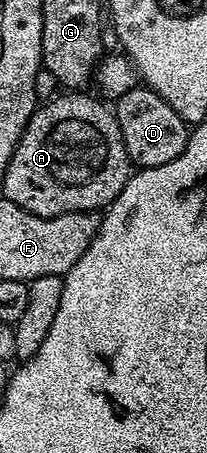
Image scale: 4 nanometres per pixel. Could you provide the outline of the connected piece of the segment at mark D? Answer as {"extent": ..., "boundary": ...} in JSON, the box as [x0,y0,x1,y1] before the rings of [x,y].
{"extent":[113,84,189,169],"boundary":[[[136,84],[135,88],[125,91],[125,95],[114,98],[113,112],[132,166],[139,169],[165,167],[165,163],[177,159],[181,151],[185,151],[189,136],[188,122],[183,121],[181,115],[177,115],[177,111],[173,111],[161,95],[157,95],[157,91],[146,85]]]}

